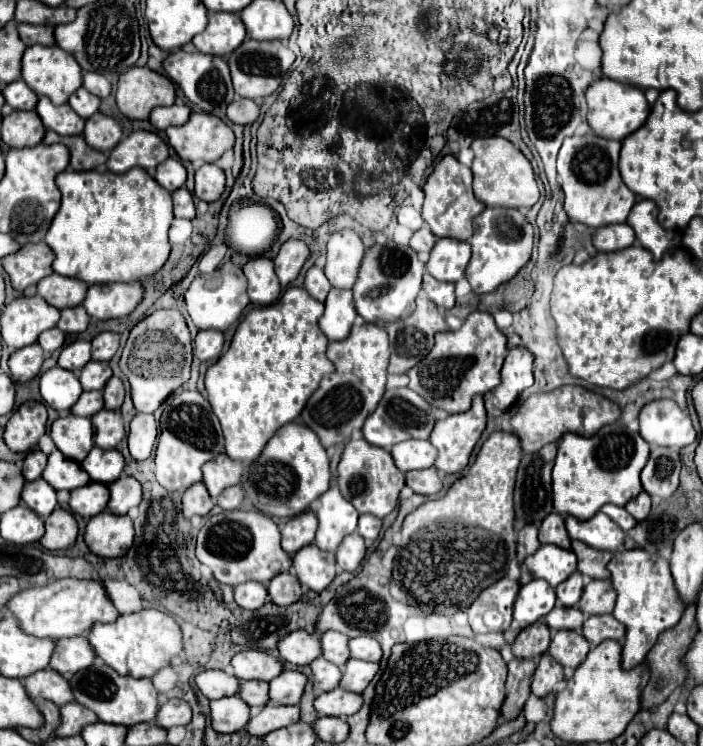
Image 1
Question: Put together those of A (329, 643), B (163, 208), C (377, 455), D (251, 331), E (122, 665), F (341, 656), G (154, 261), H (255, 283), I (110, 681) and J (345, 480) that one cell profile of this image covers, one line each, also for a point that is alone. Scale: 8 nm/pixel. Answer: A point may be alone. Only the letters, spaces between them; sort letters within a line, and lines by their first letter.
A F
B G
C J
D
E
H
I

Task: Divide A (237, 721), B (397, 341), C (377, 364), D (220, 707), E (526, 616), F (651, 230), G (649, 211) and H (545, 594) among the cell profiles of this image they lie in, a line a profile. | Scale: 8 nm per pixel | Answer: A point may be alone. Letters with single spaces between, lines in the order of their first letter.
A D
B
C
E H
F G

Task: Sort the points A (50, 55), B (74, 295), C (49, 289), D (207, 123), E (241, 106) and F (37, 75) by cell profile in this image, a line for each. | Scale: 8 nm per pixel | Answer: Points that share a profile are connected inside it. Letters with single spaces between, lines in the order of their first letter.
A F
B C
D
E

